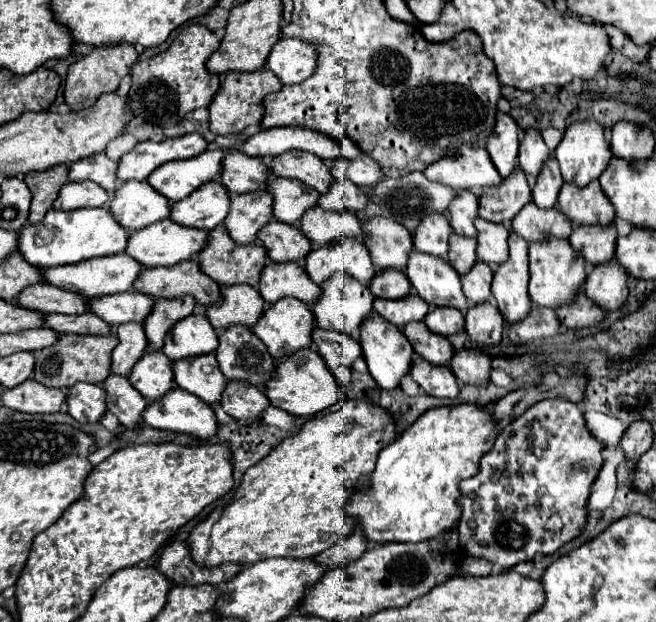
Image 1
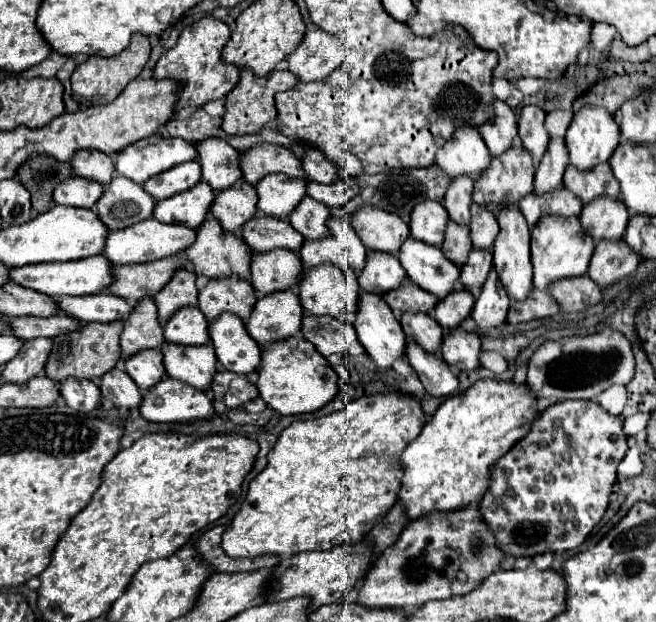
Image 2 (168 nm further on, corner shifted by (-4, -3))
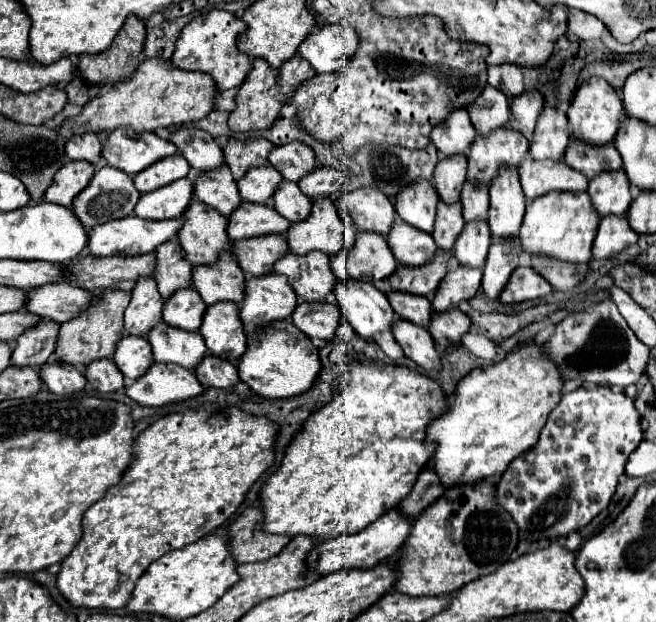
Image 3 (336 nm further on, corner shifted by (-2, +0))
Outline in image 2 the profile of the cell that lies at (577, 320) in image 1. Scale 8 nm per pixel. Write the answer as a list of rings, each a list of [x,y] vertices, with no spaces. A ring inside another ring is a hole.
[[[587,274],[551,282],[549,294],[563,310],[585,310],[587,306],[601,300],[601,288]]]

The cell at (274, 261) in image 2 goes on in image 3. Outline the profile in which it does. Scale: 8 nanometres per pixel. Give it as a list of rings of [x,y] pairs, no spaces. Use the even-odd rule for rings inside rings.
[[[265,235],[259,239],[243,239],[233,243],[239,267],[249,277],[263,277],[273,273],[273,265],[283,257],[289,247],[283,235]]]

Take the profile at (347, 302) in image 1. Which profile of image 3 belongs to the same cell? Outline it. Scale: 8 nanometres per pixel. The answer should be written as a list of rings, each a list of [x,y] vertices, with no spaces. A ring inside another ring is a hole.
[[[311,251],[307,255],[287,253],[275,263],[275,271],[285,275],[297,297],[307,303],[323,303],[337,283],[331,259],[323,251]]]

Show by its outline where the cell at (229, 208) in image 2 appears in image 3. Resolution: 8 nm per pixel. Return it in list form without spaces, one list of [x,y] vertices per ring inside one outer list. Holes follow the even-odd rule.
[[[221,167],[217,171],[201,173],[195,181],[195,197],[217,209],[221,215],[229,217],[241,203],[243,197],[239,195],[239,187],[229,171],[229,167]]]

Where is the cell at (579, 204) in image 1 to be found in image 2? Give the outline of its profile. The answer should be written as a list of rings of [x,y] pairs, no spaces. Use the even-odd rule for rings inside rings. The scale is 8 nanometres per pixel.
[[[573,164],[567,166],[565,176],[563,176],[563,186],[571,192],[575,192],[583,204],[591,202],[597,196],[611,196],[611,198],[619,198],[621,190],[619,190],[619,182],[613,176],[611,166],[599,164],[591,170],[577,170]]]

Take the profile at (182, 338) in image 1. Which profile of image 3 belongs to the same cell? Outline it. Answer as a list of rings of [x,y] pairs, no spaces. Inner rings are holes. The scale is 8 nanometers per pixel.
[[[179,289],[163,307],[163,321],[183,331],[199,331],[207,305],[195,289]]]

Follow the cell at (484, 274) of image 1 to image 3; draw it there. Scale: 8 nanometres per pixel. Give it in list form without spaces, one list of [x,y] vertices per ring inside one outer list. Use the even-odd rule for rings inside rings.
[[[473,221],[473,223],[467,223],[465,229],[461,231],[461,235],[455,243],[453,255],[459,259],[461,265],[481,269],[489,247],[491,247],[489,225],[481,223],[481,221]]]

